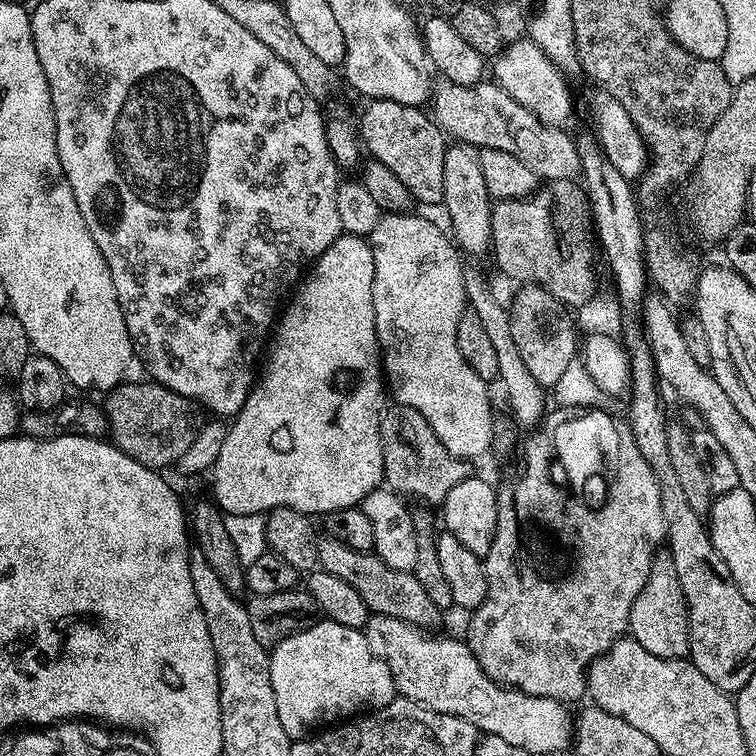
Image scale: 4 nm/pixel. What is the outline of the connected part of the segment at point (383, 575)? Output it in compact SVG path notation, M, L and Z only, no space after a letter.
M324 534L316 541L318 546L319 567L325 572L335 574L337 578L342 578L362 594L362 602L366 602L369 613L393 616L399 620L410 622L416 628L425 630L435 629L435 624L442 616L442 610L430 602L426 595L426 590L418 582L416 573L413 571L403 572L394 570L394 566L386 566L382 558L376 556L375 551L363 552L354 550L338 538Z

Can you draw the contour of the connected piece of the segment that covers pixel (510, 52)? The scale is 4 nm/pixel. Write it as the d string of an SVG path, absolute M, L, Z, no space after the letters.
M521 38L510 44L495 57L496 65L493 68L491 65L491 75L492 72L496 75L493 76L495 83L503 92L510 94L514 102L526 106L526 110L533 112L544 124L564 128L572 116L572 92L564 81L567 80L565 73L556 68L554 62L550 62L550 58L533 40Z

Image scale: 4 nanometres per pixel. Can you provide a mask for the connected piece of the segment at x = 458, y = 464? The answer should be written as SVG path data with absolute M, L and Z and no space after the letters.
M395 402L385 407L380 417L380 437L382 438L382 458L384 459L384 484L392 491L405 498L420 500L421 505L443 505L446 494L458 482L462 482L470 474L469 461L459 456L452 456L442 442L438 442L438 434L430 430L426 418L405 404Z

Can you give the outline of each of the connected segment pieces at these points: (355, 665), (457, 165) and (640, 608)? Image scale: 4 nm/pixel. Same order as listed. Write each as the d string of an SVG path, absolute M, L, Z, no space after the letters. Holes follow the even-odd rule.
M327 618L274 645L270 652L270 686L274 686L282 730L289 738L303 738L345 718L371 714L398 696L390 666L370 650L363 631Z
M452 142L442 162L442 188L444 199L442 208L448 211L448 220L452 223L451 235L455 243L465 253L480 256L492 247L490 234L490 218L492 217L492 195L486 190L486 182L482 179L482 168L478 166L478 152L471 144ZM456 235L456 236L455 236ZM464 248L465 249L464 249Z
M667 550L656 553L650 566L649 577L646 578L646 586L634 598L634 606L630 606L630 618L628 619L628 632L631 639L650 650L650 654L658 654L658 658L670 658L678 660L688 656L688 611L682 594L682 585L678 583L678 573L674 570L674 558Z

